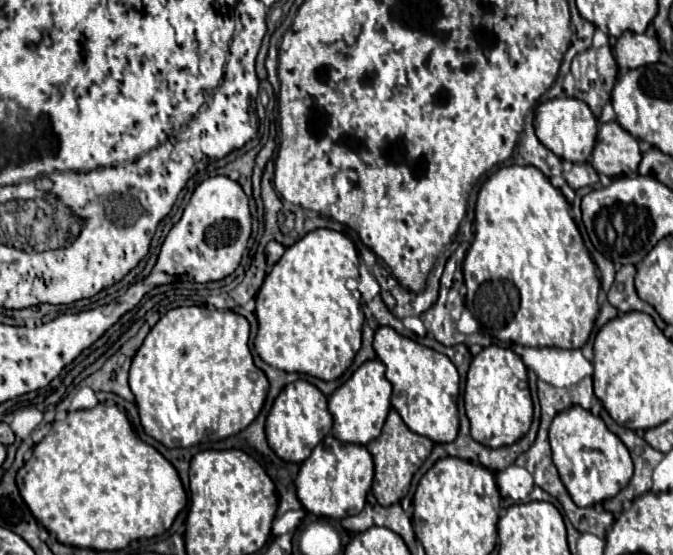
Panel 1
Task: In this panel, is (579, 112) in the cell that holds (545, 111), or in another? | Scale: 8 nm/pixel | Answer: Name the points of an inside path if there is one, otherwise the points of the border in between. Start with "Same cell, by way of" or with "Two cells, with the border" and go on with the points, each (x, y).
Same cell, by way of (565, 104)

